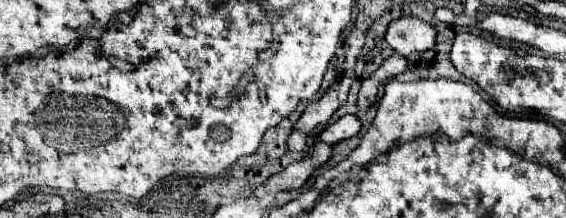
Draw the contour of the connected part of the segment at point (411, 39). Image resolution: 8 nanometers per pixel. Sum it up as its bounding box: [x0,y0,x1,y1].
[385,18,435,56]

